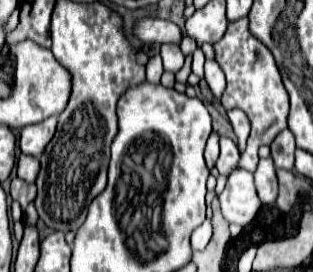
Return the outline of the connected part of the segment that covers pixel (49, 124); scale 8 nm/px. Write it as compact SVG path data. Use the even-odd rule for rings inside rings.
M49 116L49 120L43 120L41 124L31 124L21 130L21 152L31 154L31 156L41 156L45 146L55 134L57 126L57 116Z

